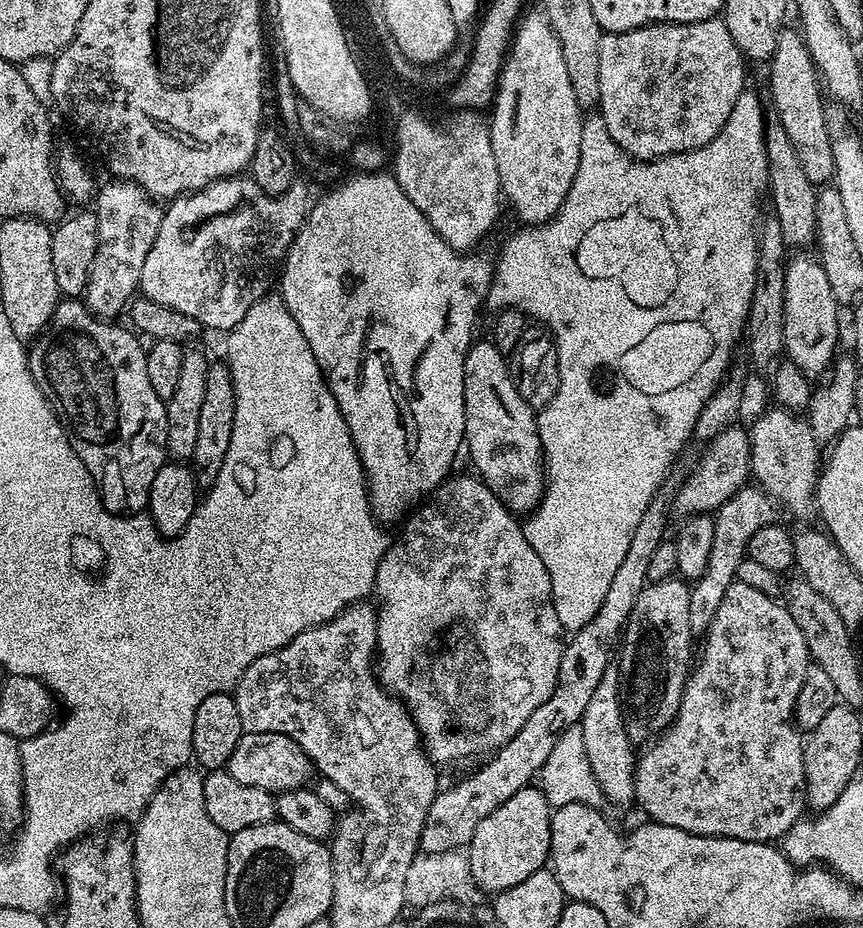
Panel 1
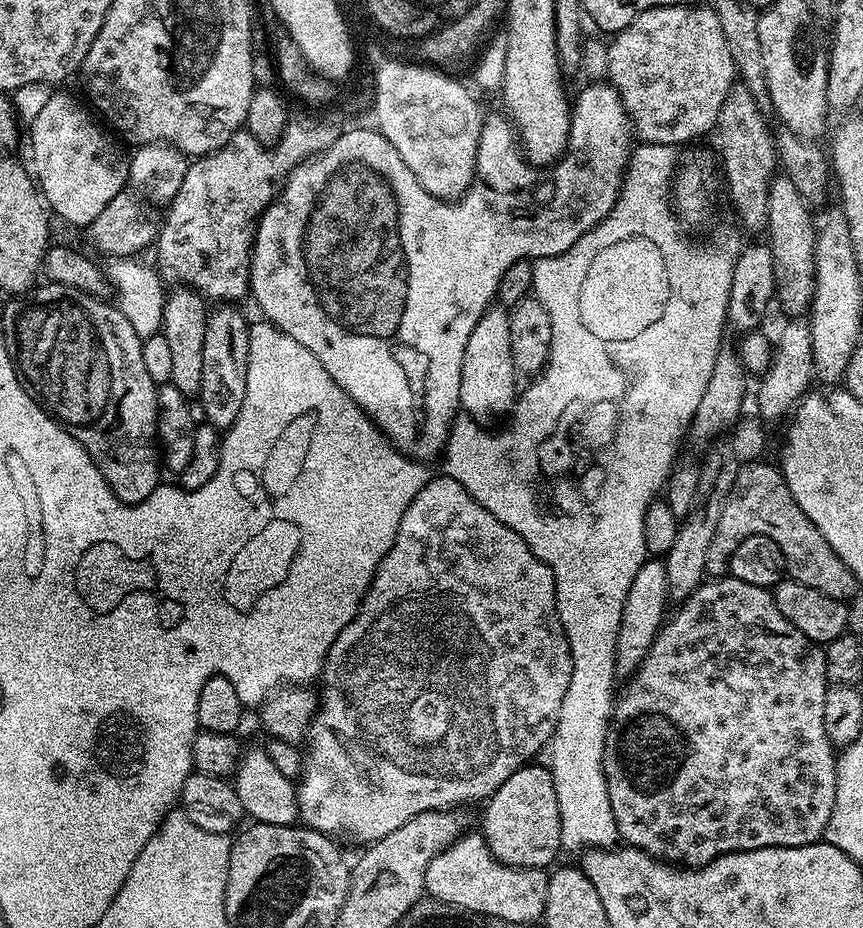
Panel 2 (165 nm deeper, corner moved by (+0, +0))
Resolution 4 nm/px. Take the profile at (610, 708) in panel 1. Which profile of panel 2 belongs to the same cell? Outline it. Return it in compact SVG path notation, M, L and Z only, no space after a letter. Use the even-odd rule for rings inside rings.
M648 558L634 574L634 582L630 582L630 594L626 594L626 602L622 606L622 622L618 626L616 639L616 674L620 678L631 677L646 658L654 638L666 623L664 611L670 605L668 587L666 586L666 566L663 559Z

